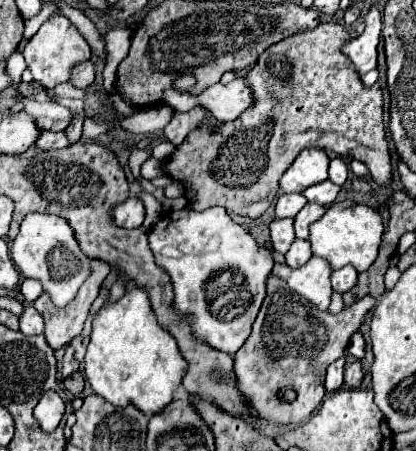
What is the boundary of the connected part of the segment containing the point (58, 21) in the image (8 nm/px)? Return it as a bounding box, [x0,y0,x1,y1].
[23,16,91,90]

